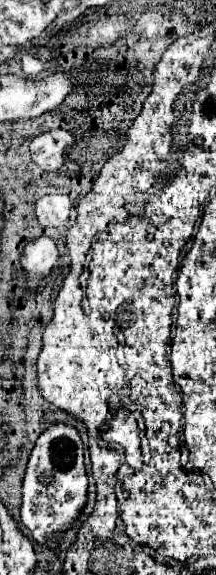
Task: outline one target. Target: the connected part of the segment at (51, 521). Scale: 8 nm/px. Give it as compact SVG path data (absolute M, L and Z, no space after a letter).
M51 425L35 443L27 473L23 479L23 503L21 503L21 525L31 531L31 537L43 545L49 535L63 533L73 527L73 523L79 519L83 507L87 505L87 477L85 477L85 463L83 463L83 443L79 433L69 425Z

